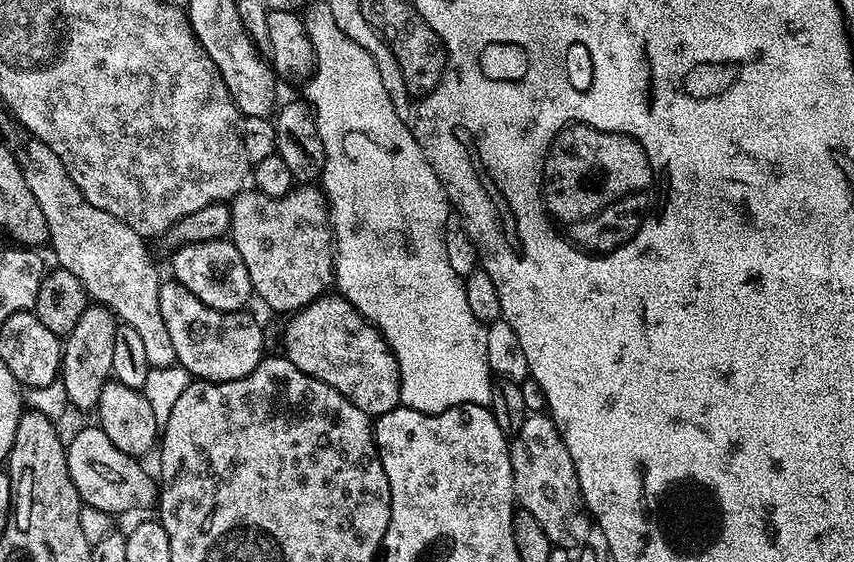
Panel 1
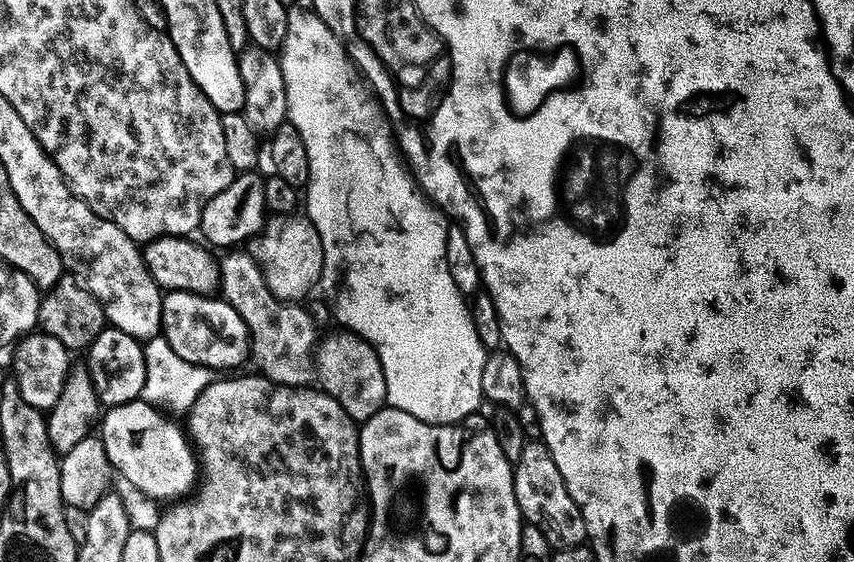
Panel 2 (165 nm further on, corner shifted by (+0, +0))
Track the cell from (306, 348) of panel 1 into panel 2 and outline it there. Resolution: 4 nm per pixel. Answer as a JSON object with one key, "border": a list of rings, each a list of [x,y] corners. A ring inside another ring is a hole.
{"border":[[[336,330],[333,336],[319,341],[316,357],[316,376],[319,387],[350,414],[350,418],[357,422],[370,419],[385,407],[386,378],[382,374],[382,364],[378,362],[378,354],[368,343],[359,336],[352,335],[347,330]]]}

